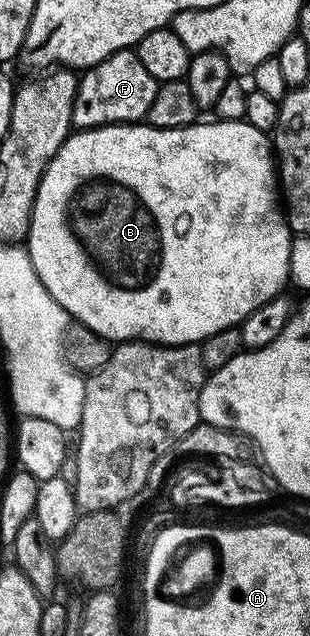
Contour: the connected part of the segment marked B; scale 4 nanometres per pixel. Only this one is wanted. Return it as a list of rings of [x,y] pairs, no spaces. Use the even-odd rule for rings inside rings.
[[[219,120],[214,124],[195,122],[185,128],[154,128],[147,122],[106,124],[103,128],[84,128],[66,137],[56,150],[40,178],[30,215],[30,233],[24,247],[42,285],[56,298],[67,317],[88,326],[111,342],[141,340],[151,344],[201,345],[220,330],[237,328],[264,302],[283,291],[290,280],[290,245],[292,233],[280,207],[280,177],[276,171],[276,153],[267,133],[245,120]]]

